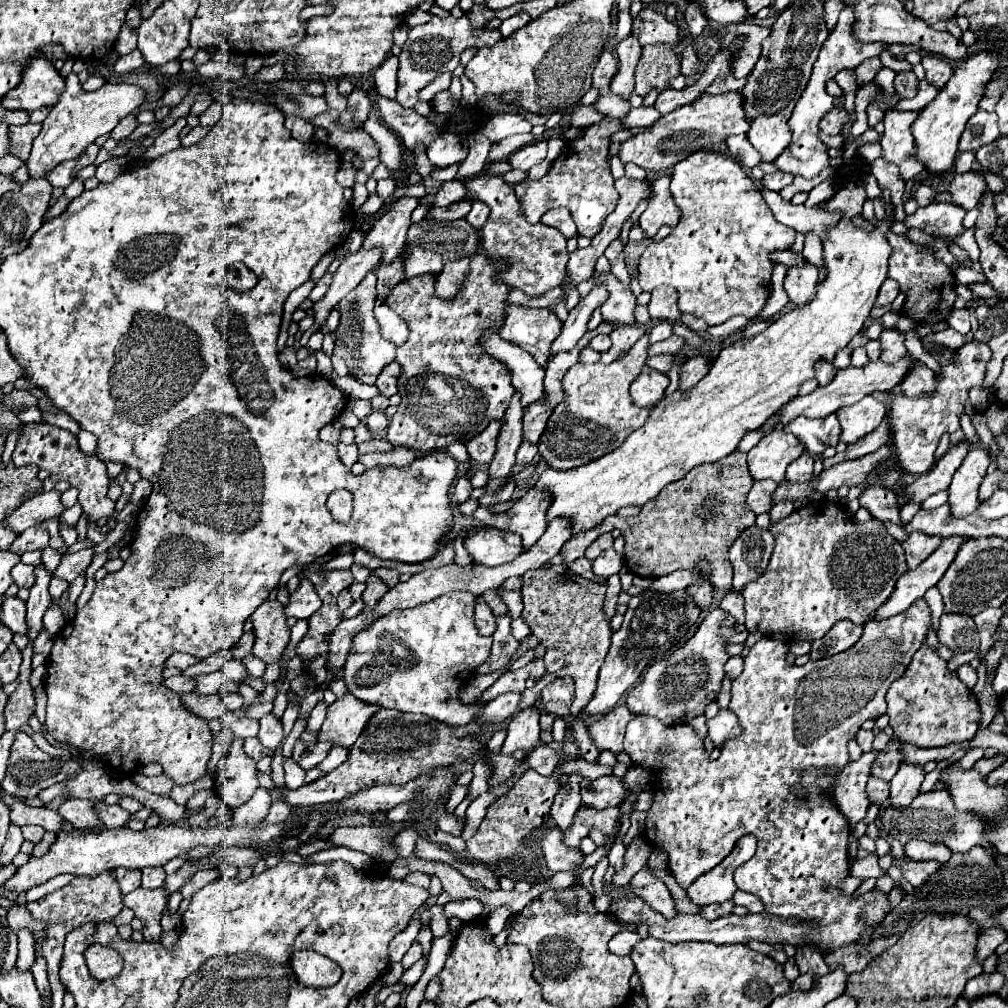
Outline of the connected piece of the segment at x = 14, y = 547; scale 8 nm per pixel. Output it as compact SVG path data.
M32 526L26 532L18 534L18 538L10 544L10 552L14 554L24 554L26 550L42 550L48 544L48 532L44 532L40 526Z

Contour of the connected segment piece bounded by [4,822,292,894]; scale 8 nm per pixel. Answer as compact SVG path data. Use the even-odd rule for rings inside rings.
M280 822L280 824L246 824L246 826L216 826L216 828L182 828L182 826L156 826L152 830L144 828L140 832L132 832L130 828L120 830L102 830L102 832L70 832L60 834L56 842L50 846L50 850L36 858L32 856L24 866L16 870L16 874L4 882L4 888L16 894L22 894L34 886L40 886L48 882L50 878L58 874L72 874L72 876L98 876L110 868L136 868L142 870L144 866L164 866L168 860L184 854L186 850L198 848L198 846L262 846L270 840L278 840L282 832L288 832L292 828L292 822Z

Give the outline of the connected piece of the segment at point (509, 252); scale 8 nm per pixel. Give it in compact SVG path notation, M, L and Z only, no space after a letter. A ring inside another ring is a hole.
M478 174L474 178L466 178L464 184L470 198L486 202L492 210L490 218L482 226L482 250L490 260L504 264L504 270L494 276L496 282L520 288L528 298L540 298L548 290L558 288L564 282L570 256L562 232L544 224L528 224L512 186L508 186L500 176Z

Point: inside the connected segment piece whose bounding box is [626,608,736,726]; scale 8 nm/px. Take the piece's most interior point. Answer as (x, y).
(675, 690)

